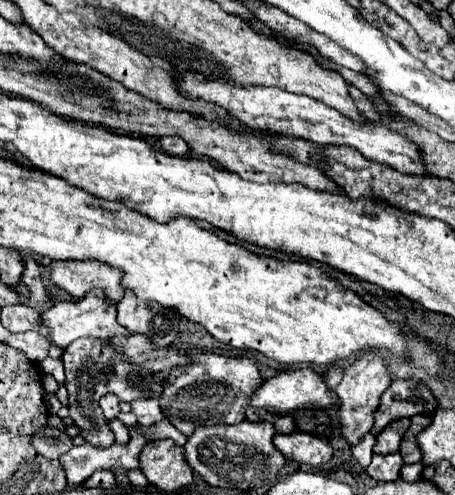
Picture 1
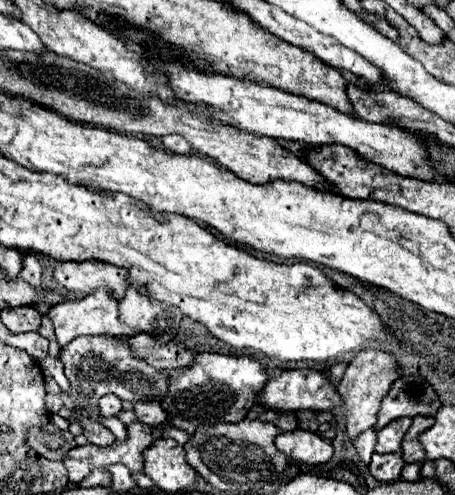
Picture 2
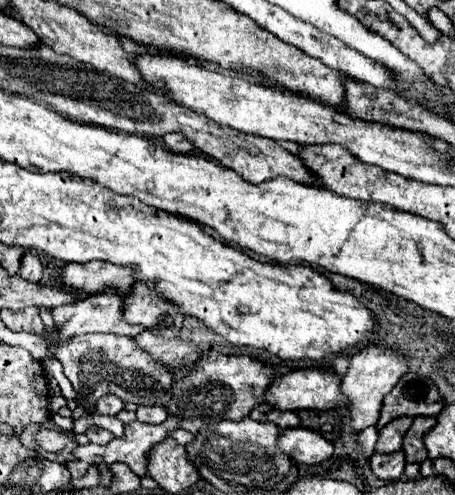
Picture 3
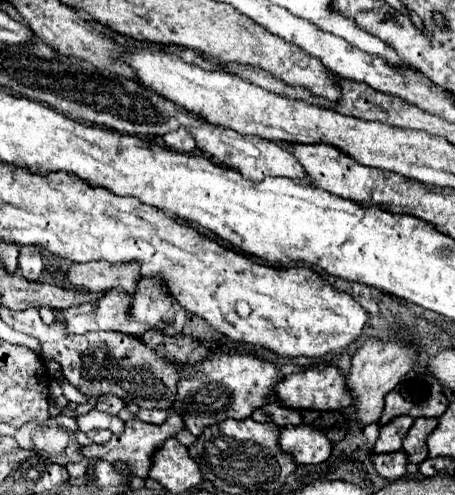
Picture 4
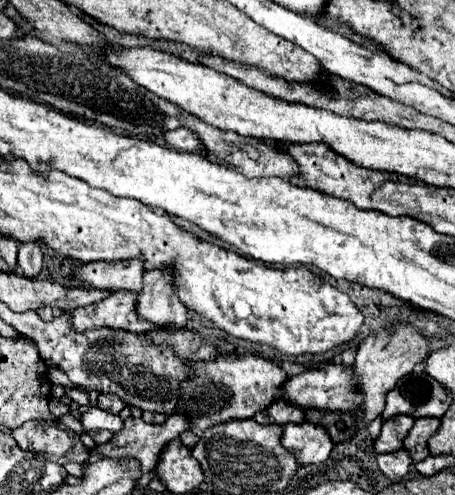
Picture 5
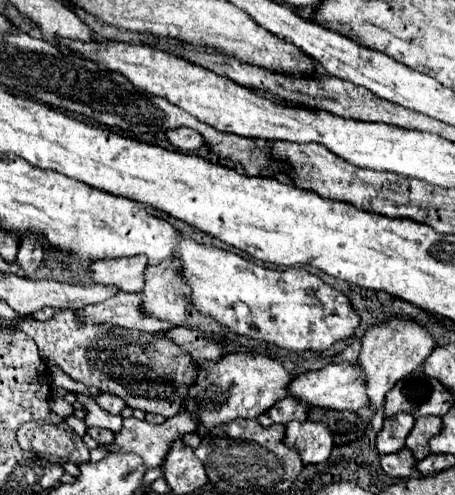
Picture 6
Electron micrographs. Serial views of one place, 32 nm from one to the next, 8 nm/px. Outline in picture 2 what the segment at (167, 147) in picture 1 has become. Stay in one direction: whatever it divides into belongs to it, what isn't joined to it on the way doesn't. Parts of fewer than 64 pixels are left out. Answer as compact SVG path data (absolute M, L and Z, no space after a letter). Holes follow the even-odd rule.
M170 134L170 136L164 136L162 138L166 150L174 152L174 154L190 154L192 152L192 146L180 136L180 134Z

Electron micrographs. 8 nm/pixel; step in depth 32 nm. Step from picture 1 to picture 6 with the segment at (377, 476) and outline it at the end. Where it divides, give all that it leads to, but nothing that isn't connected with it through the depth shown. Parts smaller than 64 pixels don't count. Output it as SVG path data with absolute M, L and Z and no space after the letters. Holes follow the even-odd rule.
M402 448L396 454L380 456L380 462L382 462L384 472L392 478L408 478L416 472L416 458L412 456L408 448Z

